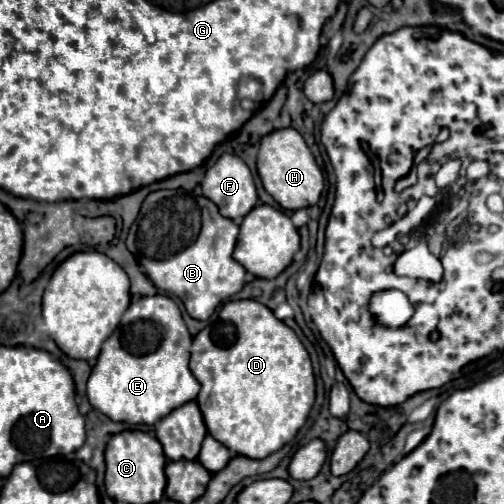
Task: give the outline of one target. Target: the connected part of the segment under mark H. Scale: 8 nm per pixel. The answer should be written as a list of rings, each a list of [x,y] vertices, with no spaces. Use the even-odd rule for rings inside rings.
[[[280,129],[262,137],[258,151],[258,175],[264,189],[276,199],[276,203],[286,211],[304,209],[316,205],[324,189],[324,177],[316,165],[314,155],[304,143],[296,129]]]

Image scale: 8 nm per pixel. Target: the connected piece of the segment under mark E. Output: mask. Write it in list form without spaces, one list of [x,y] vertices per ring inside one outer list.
[[[160,293],[154,297],[140,297],[136,303],[132,303],[126,309],[120,327],[102,345],[98,363],[92,369],[92,375],[88,379],[88,389],[86,389],[92,407],[108,415],[112,421],[122,421],[132,425],[154,425],[172,409],[188,401],[194,401],[200,391],[200,383],[188,369],[190,345],[192,345],[192,337],[184,325],[182,313],[174,303],[174,299]]]

